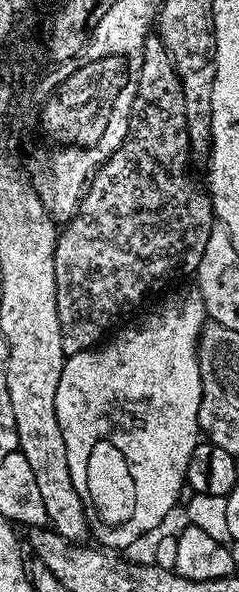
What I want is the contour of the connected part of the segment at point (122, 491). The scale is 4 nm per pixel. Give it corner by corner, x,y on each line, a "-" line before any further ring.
198,293
175,294
167,298
152,314
144,316
140,322
132,324
128,330
123,330
115,339
96,344
90,350
82,350
70,355
63,363
61,380
57,380
57,424
61,428
61,437
65,439
65,452
69,460
69,476
73,476
73,488
77,488
77,496
81,496
81,504
85,508
87,529
90,537
96,538
100,547
111,552
123,552
126,546
134,544
138,538
146,536
150,530
155,530
167,518
167,513
175,506
179,493
185,490
187,481
187,465
189,456
193,456
193,448
201,440
199,428
199,409
201,408
201,368
199,367
199,333
203,331
208,321
207,308

